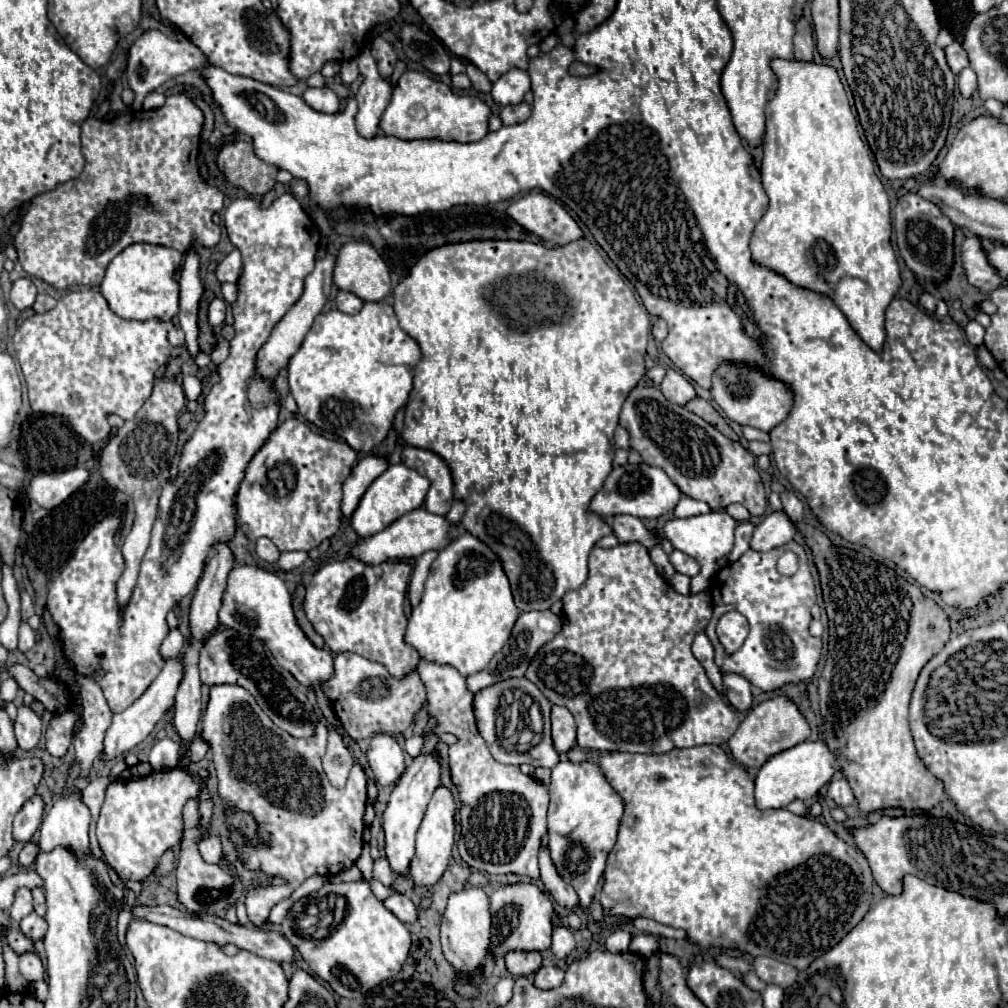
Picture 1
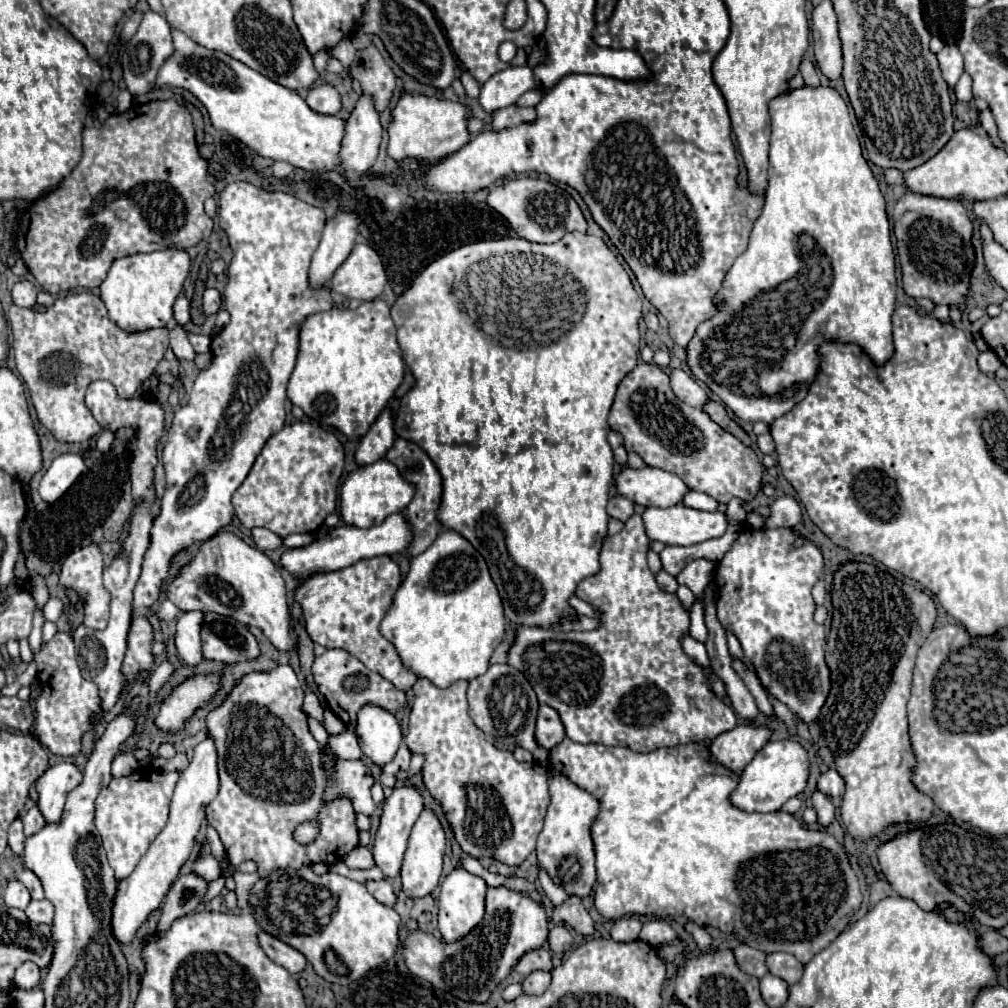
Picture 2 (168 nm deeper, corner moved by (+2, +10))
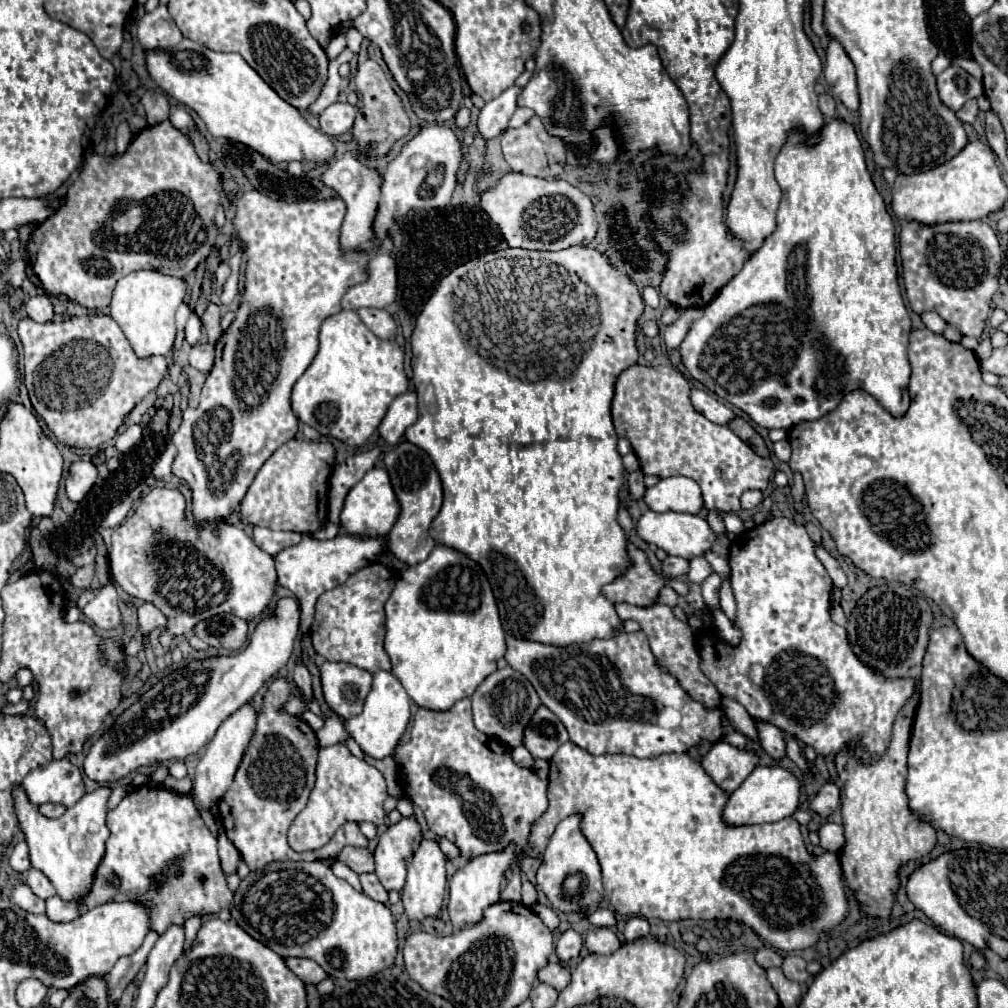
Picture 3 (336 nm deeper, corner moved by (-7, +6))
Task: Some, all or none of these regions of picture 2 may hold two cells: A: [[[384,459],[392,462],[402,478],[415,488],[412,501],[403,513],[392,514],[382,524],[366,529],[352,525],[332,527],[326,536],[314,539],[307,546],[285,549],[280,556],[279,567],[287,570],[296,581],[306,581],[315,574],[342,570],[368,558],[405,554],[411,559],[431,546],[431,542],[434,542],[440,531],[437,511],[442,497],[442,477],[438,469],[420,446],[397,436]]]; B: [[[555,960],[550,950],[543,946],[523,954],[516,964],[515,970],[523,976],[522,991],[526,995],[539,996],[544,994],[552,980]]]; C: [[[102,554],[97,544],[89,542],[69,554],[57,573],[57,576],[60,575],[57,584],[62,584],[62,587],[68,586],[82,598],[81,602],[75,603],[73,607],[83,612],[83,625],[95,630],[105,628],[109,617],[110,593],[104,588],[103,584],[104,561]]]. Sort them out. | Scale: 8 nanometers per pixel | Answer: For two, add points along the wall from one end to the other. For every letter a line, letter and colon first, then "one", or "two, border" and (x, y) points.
A: two, border (403, 513), (403, 517), (409, 524), (411, 531), (411, 539), (405, 547), (404, 553)
B: two, border (550, 973), (537, 969), (523, 977)
C: one

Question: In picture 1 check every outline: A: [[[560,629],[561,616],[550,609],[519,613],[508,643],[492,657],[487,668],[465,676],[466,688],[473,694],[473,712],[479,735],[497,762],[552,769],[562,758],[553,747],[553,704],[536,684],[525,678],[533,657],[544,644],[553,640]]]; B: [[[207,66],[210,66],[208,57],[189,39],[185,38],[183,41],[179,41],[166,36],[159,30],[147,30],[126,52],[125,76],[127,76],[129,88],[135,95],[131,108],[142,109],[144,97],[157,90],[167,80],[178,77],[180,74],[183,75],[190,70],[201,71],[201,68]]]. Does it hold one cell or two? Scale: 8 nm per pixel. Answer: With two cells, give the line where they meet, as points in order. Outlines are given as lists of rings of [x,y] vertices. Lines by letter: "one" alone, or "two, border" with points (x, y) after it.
A: two, border (524, 677), (510, 677), (497, 681), (480, 689), (473, 695)
B: one

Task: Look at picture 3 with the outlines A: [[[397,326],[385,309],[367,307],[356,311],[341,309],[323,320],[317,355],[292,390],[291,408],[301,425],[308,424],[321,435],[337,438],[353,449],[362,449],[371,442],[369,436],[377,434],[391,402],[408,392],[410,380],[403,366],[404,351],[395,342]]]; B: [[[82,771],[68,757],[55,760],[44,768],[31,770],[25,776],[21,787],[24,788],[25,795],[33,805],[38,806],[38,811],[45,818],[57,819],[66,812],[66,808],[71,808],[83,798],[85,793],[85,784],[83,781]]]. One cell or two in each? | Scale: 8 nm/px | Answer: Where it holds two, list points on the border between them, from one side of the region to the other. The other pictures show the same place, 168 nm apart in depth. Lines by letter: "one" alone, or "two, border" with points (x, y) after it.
A: two, border (356, 311), (355, 313), (358, 317), (374, 333), (380, 337), (394, 339)
B: two, border (38, 806), (41, 803), (50, 802), (59, 803), (65, 808)

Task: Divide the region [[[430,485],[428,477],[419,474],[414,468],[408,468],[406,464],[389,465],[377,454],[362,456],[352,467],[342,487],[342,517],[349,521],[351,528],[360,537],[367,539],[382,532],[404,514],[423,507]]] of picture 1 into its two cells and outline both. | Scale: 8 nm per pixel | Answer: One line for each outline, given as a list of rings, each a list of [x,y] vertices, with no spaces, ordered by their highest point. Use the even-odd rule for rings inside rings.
[[[377,454],[360,457],[342,487],[340,508],[343,518],[348,521],[352,518],[370,484],[387,470],[388,465],[389,462]]]
[[[406,464],[388,465],[387,470],[370,484],[358,508],[352,513],[352,518],[349,520],[351,528],[364,539],[374,536],[377,532],[382,532],[384,528],[396,522],[404,514],[423,507],[430,485],[428,477],[419,474],[414,468],[408,468]]]

